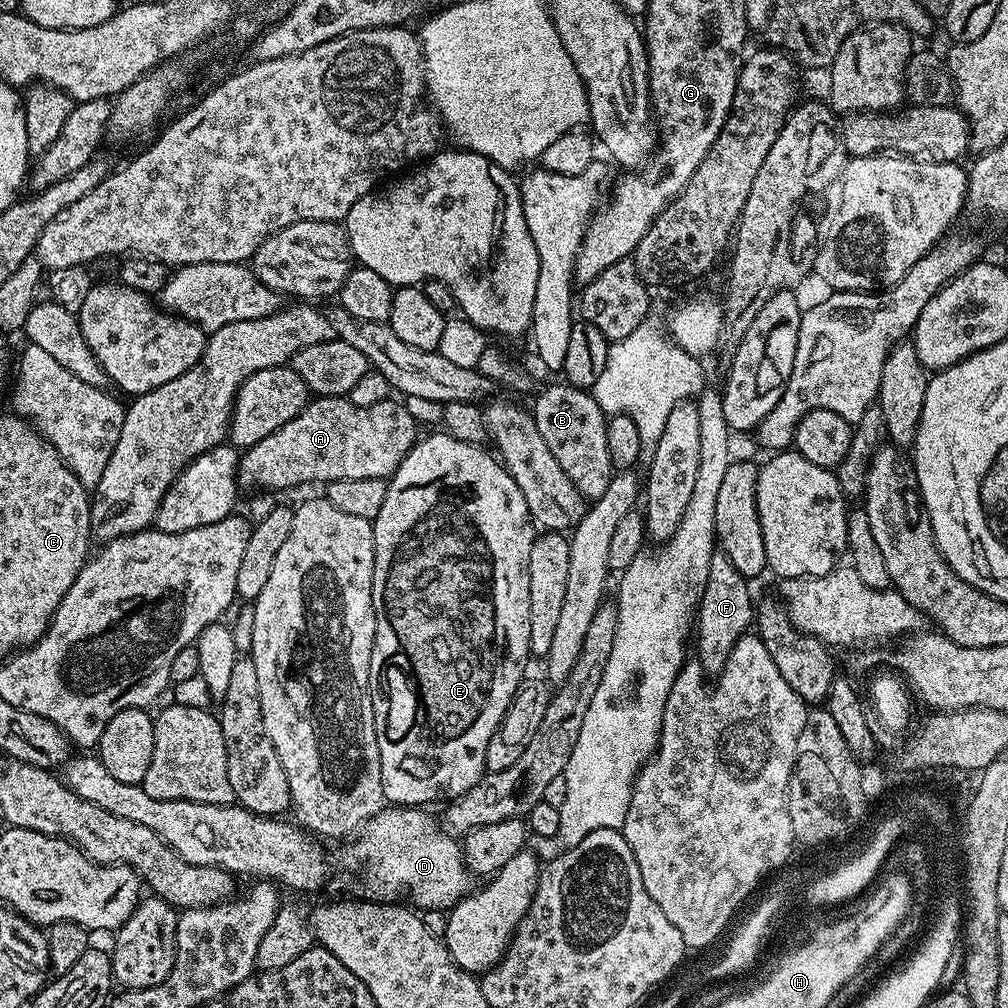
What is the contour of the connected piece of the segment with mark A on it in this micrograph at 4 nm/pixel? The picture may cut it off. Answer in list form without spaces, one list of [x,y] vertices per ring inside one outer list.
[[[316,396],[309,399],[305,408],[301,410],[296,418],[291,418],[280,429],[274,430],[266,438],[262,438],[256,445],[250,445],[243,449],[238,465],[238,484],[241,489],[249,490],[277,490],[276,488],[296,488],[299,484],[320,484],[327,486],[332,480],[341,480],[342,478],[388,478],[393,472],[398,470],[402,458],[406,458],[409,450],[416,445],[418,433],[416,433],[416,420],[399,404],[396,400],[376,400],[373,404],[355,404],[352,398],[348,396]]]

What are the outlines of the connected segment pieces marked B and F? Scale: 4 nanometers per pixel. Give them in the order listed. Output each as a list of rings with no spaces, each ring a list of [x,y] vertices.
[[[559,382],[535,393],[536,405],[530,411],[538,426],[538,434],[549,448],[558,466],[566,470],[566,478],[589,501],[597,500],[610,486],[614,469],[610,462],[610,450],[606,450],[606,414],[592,397],[591,391],[575,388],[573,384]]]
[[[717,550],[712,553],[710,570],[706,574],[704,589],[700,591],[698,611],[694,616],[694,640],[696,636],[696,648],[700,651],[698,663],[709,677],[719,677],[736,643],[753,627],[754,599],[748,584],[749,577],[738,574],[734,562],[730,562],[724,552]]]

